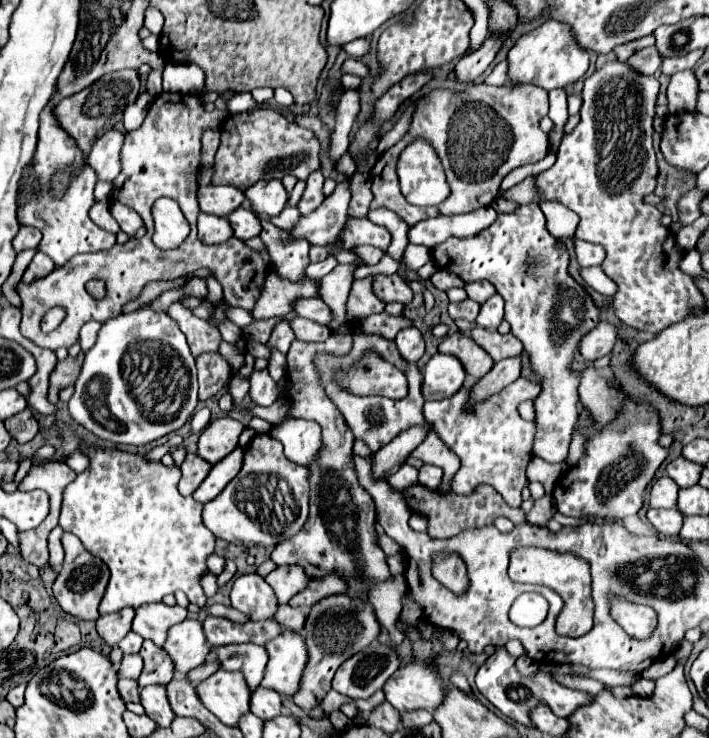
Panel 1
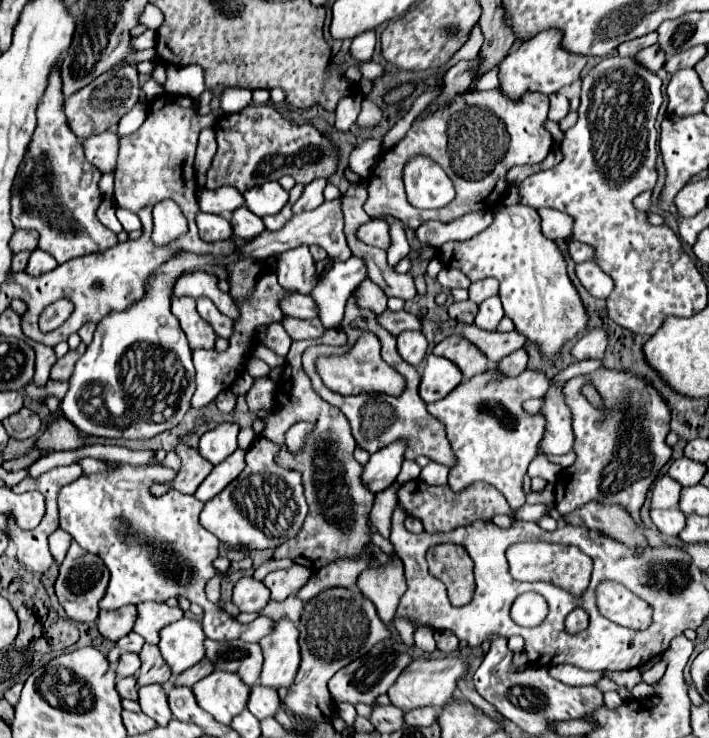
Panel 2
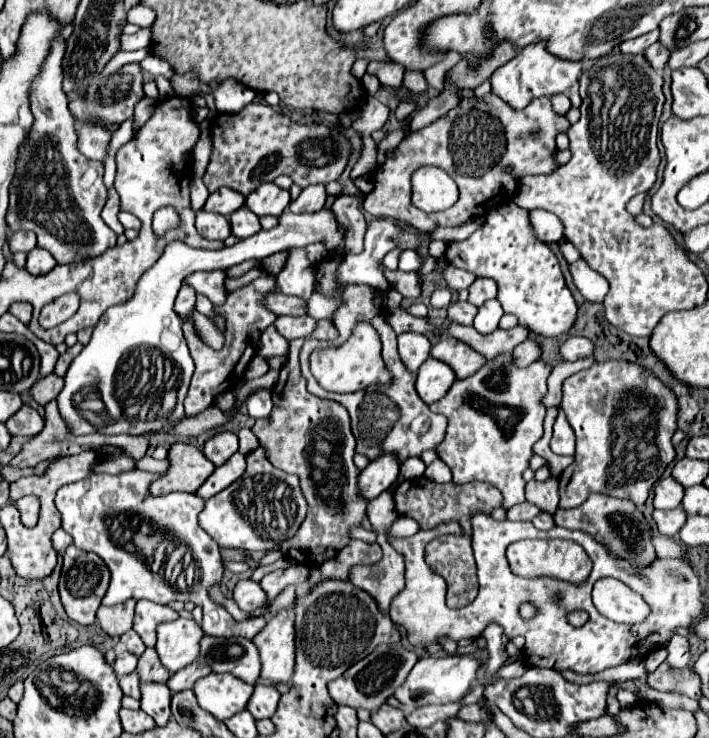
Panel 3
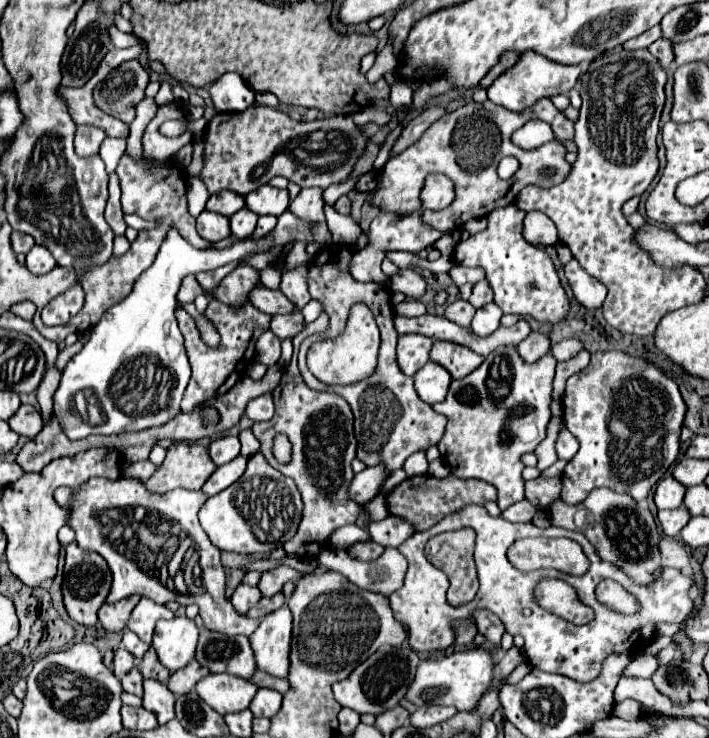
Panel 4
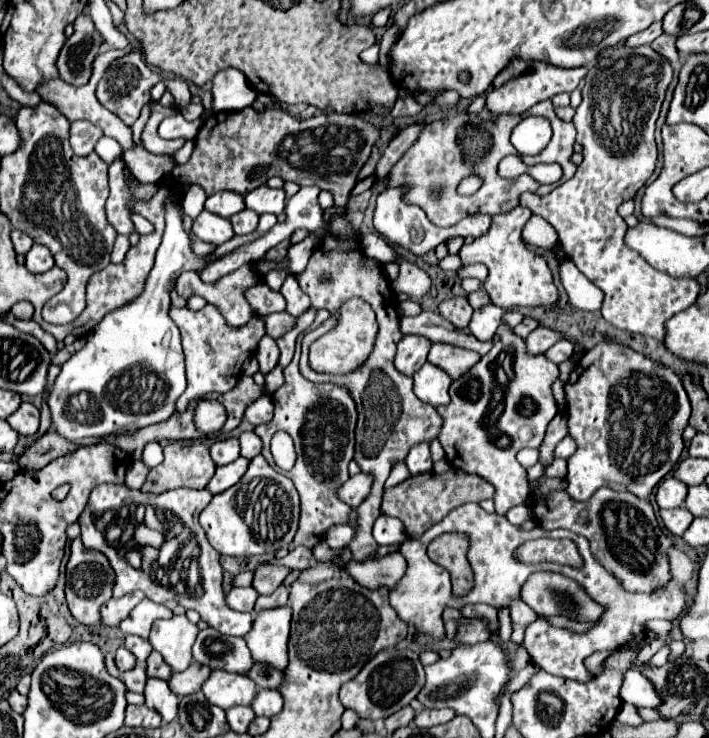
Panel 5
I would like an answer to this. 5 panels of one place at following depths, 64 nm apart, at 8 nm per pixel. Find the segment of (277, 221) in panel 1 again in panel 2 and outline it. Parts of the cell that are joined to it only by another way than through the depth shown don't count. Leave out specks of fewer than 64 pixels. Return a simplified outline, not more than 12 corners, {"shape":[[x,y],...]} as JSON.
{"shape":[[290,206],[280,214],[264,216],[266,230],[278,230],[292,216]]}

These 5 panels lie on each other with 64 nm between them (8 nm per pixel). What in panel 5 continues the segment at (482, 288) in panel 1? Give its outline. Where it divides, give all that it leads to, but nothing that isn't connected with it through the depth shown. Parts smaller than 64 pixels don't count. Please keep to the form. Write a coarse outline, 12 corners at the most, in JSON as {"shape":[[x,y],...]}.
{"shape":[[476,290],[468,296],[474,310],[486,306],[490,296],[486,290]]}

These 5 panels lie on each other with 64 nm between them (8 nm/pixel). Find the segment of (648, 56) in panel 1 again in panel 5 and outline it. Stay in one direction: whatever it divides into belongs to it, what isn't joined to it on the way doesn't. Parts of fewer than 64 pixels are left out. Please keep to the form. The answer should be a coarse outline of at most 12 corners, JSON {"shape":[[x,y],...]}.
{"shape":[[658,36],[652,42],[670,62],[678,60],[676,36]]}

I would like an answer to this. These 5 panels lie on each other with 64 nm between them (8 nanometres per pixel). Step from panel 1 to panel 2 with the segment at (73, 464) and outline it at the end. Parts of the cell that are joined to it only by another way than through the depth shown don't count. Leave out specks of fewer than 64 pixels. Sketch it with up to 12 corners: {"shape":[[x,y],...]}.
{"shape":[[82,458],[84,474],[96,474],[110,466],[96,458]]}

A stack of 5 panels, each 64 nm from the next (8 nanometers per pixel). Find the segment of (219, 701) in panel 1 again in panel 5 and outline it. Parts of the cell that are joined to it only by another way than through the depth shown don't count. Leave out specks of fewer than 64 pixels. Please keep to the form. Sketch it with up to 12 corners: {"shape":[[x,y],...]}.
{"shape":[[212,670],[204,696],[228,710],[250,706],[256,682],[246,674]]}

